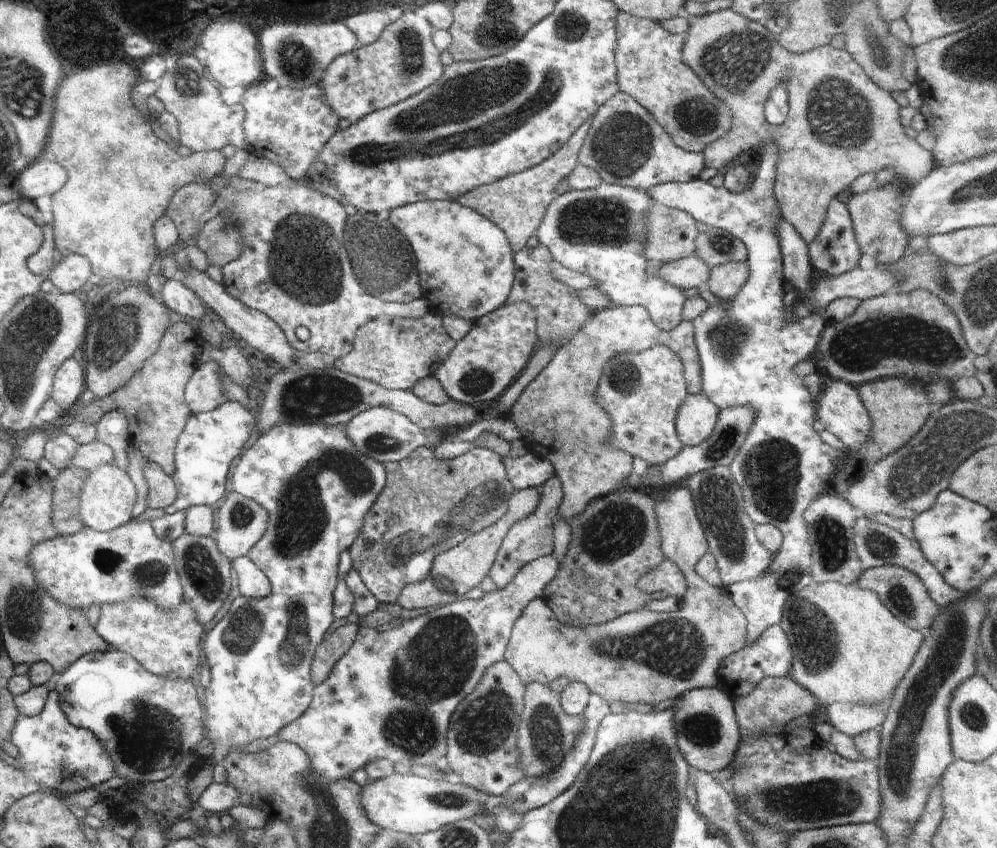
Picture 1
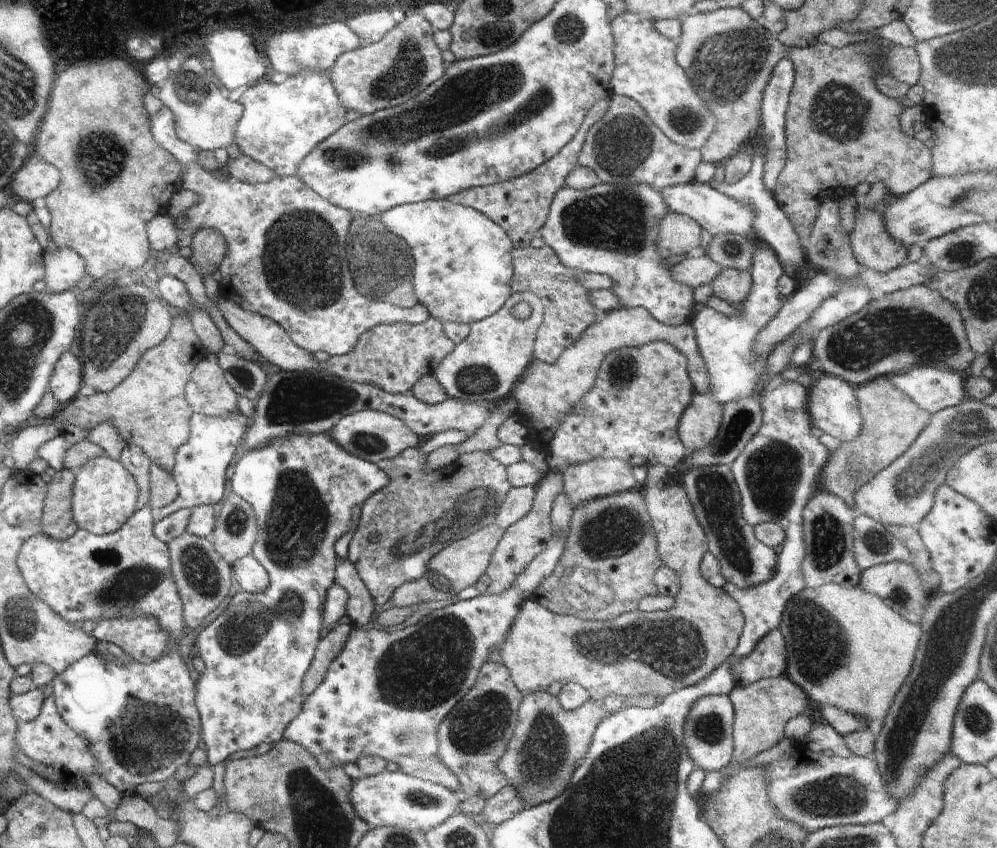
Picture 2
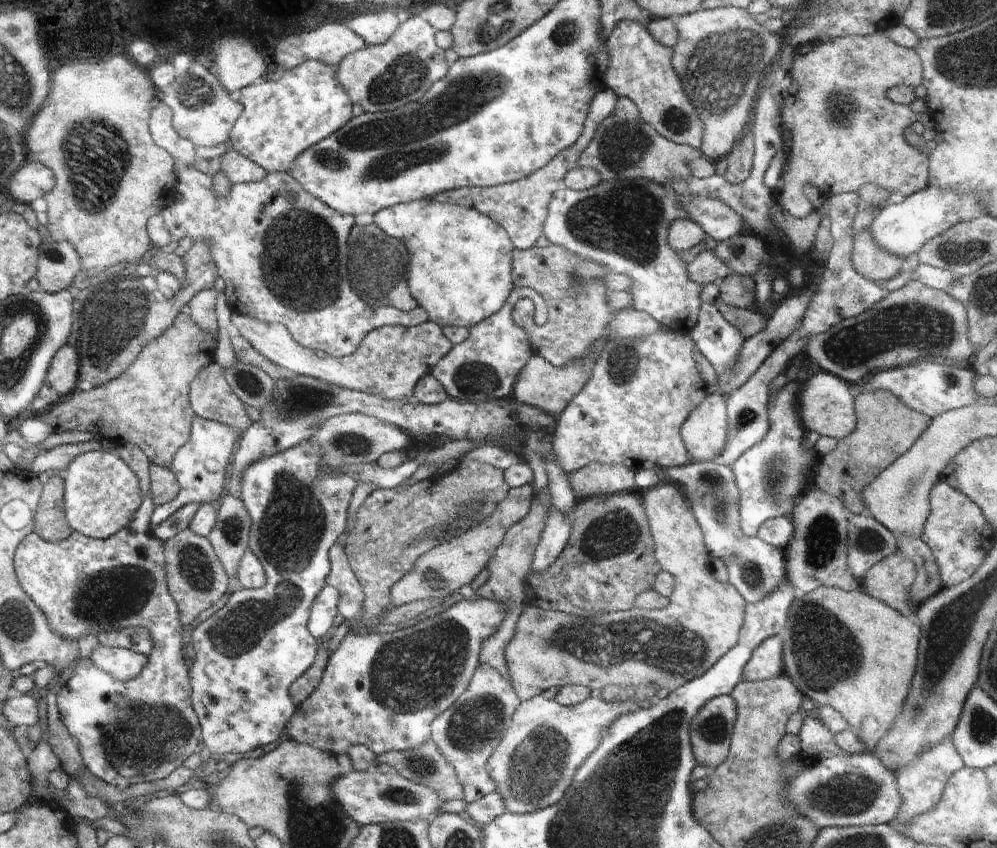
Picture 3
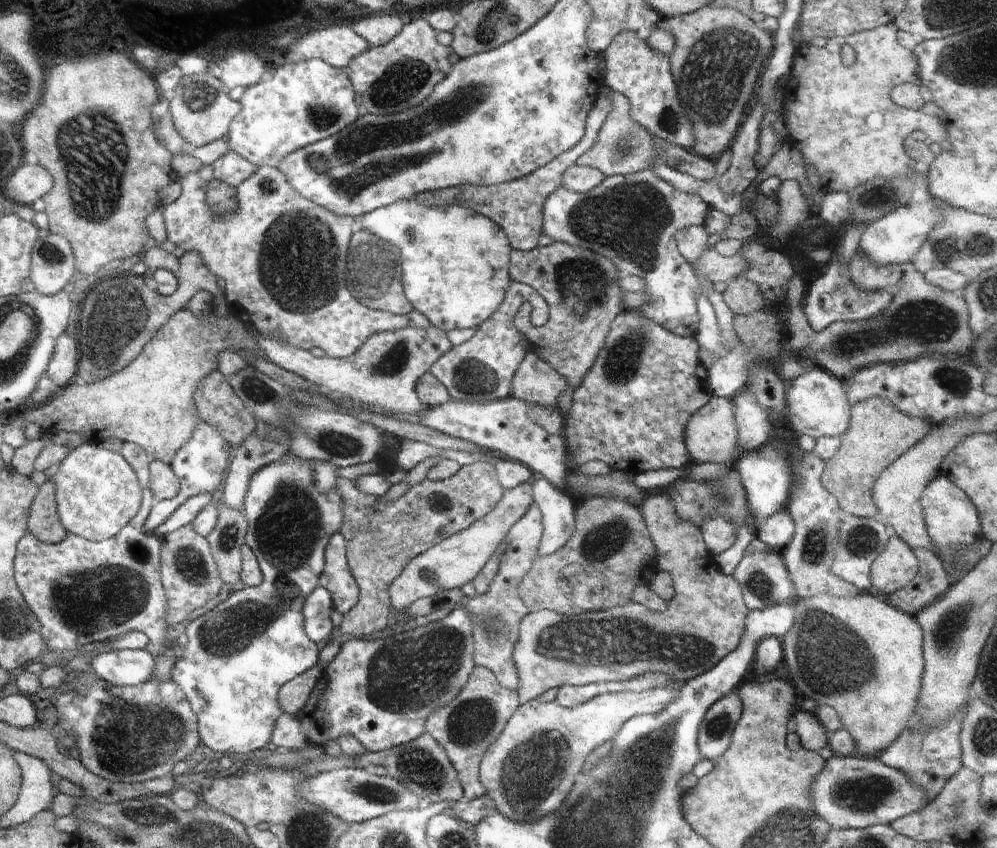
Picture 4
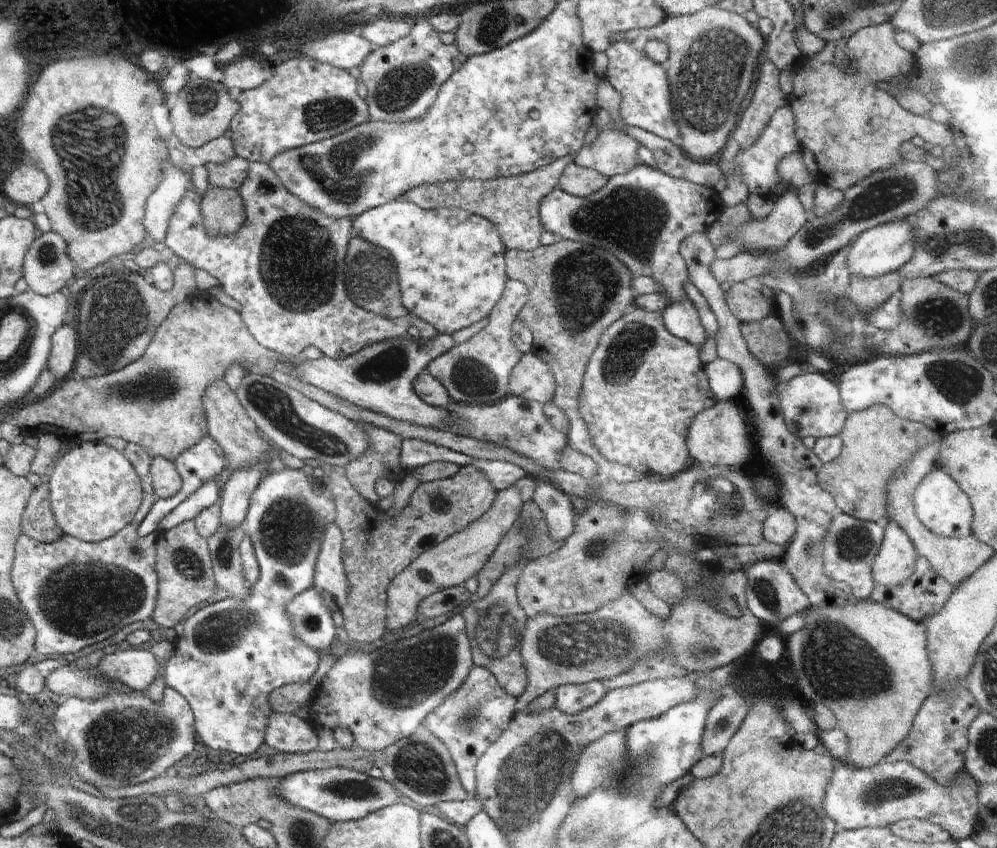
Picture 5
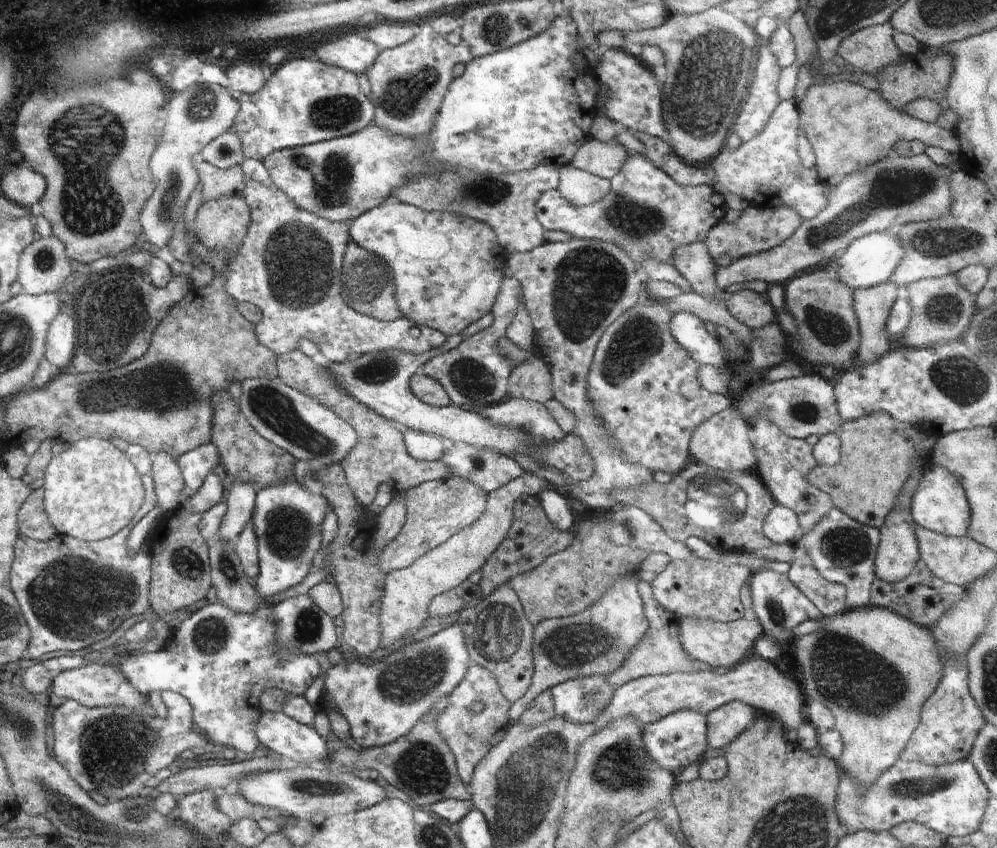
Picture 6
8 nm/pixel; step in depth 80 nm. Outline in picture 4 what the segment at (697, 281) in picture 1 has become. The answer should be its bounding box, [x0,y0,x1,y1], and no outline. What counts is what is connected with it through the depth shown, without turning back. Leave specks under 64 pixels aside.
[695,248,746,284]

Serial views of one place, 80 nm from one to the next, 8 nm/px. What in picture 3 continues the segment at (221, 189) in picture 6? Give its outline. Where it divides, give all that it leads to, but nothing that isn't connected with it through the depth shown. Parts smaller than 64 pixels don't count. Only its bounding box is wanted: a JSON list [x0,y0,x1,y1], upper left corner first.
[220,149,267,184]

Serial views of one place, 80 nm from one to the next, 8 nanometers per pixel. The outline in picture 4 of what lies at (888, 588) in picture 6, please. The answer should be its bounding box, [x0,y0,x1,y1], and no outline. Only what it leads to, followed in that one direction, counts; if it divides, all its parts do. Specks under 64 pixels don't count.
[886,547,952,617]

